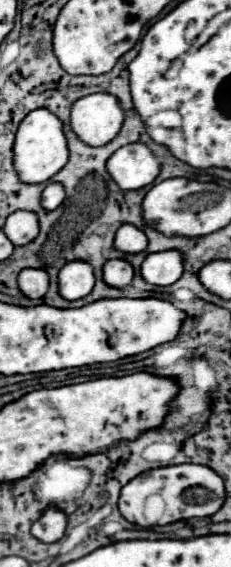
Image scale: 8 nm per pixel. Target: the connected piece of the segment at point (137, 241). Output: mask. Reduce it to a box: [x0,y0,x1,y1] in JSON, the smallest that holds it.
[114,226,148,254]

